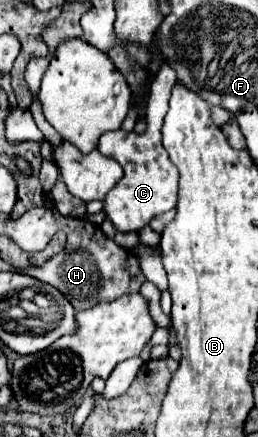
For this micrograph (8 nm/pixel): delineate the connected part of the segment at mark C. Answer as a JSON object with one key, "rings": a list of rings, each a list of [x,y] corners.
{"rings":[[[160,67],[148,97],[148,129],[140,135],[136,131],[126,133],[124,129],[108,131],[100,137],[98,149],[102,155],[112,157],[124,169],[124,177],[112,191],[108,191],[104,199],[104,213],[114,223],[118,231],[140,231],[148,221],[158,215],[174,209],[176,205],[176,187],[178,187],[178,171],[168,159],[168,153],[162,147],[162,119],[168,111],[170,91],[176,85],[176,77],[172,75],[170,67]]]}

